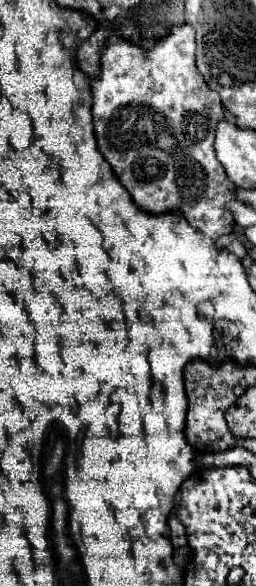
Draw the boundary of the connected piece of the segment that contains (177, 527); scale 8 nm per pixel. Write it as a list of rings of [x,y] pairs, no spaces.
[[[174,513],[170,515],[168,525],[170,525],[170,541],[172,541],[172,545],[174,545],[174,547],[186,545],[186,543],[188,543],[188,539],[186,539],[186,529],[184,529],[182,521],[180,521]]]

